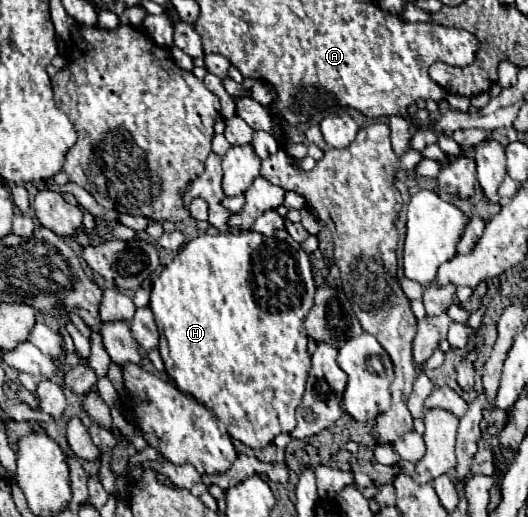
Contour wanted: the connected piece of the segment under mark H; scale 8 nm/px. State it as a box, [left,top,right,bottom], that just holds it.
[151,230,315,450]

